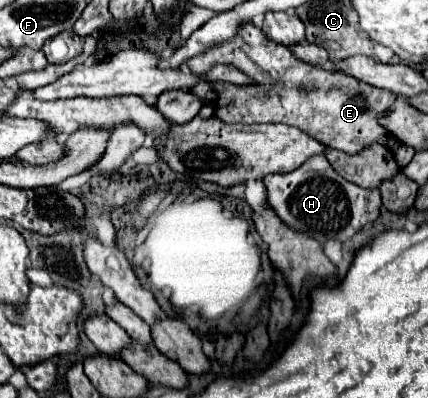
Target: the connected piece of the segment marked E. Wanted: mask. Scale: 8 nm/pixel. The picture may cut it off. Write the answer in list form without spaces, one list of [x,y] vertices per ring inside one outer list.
[[[252,23],[244,25],[234,41],[226,41],[226,45],[218,45],[218,49],[210,49],[210,53],[188,63],[190,71],[196,75],[206,75],[214,65],[236,67],[256,81],[250,85],[208,81],[218,93],[214,115],[224,123],[294,125],[320,143],[350,155],[360,153],[372,143],[386,145],[386,129],[380,125],[380,115],[392,107],[396,99],[394,93],[372,87],[348,73],[304,65],[288,47],[274,45],[274,41],[264,37],[264,33]]]

